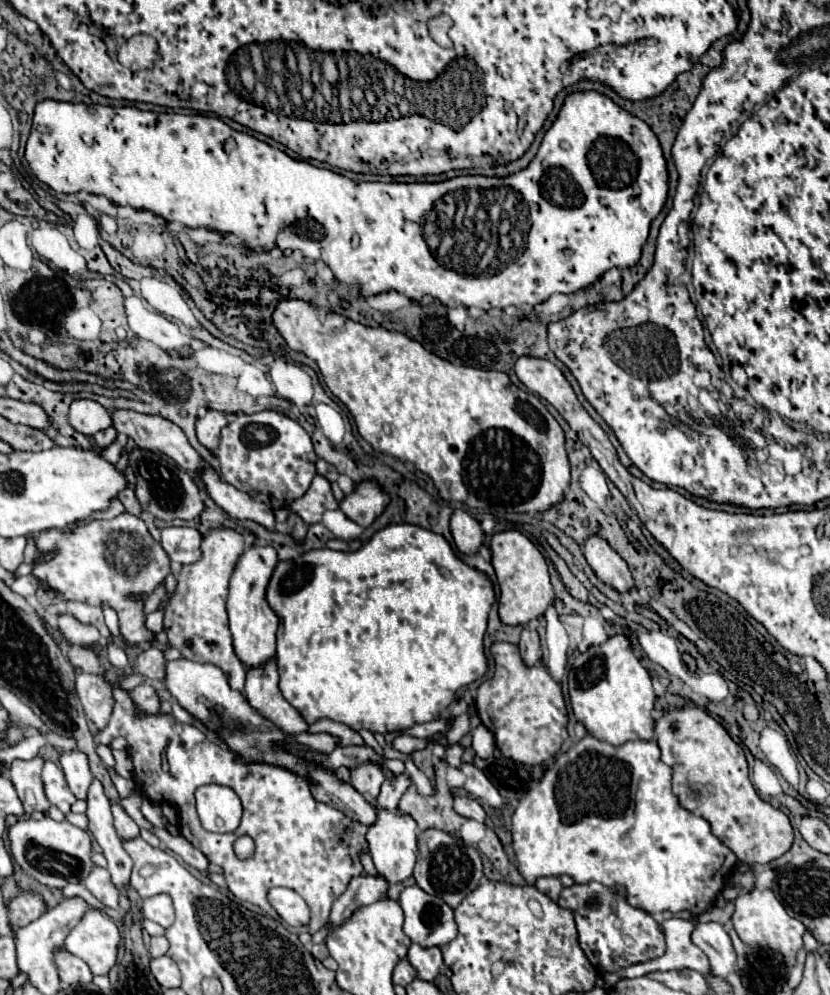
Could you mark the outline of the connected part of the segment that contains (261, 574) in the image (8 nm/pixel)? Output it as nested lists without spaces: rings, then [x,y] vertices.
[[[250,546],[238,558],[234,568],[234,576],[230,580],[228,594],[228,616],[230,616],[230,632],[234,634],[234,650],[240,662],[250,666],[260,666],[262,662],[274,656],[274,640],[278,630],[278,616],[270,612],[270,604],[266,604],[266,584],[278,564],[278,552],[274,546]]]

